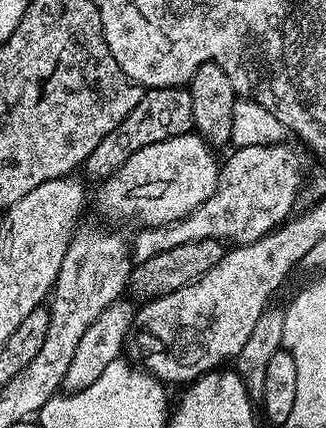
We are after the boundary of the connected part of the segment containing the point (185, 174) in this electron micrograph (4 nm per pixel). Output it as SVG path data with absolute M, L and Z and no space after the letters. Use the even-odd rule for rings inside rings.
M189 133L146 145L99 184L96 207L108 219L137 219L144 227L161 227L186 217L216 192L221 160L200 135Z

